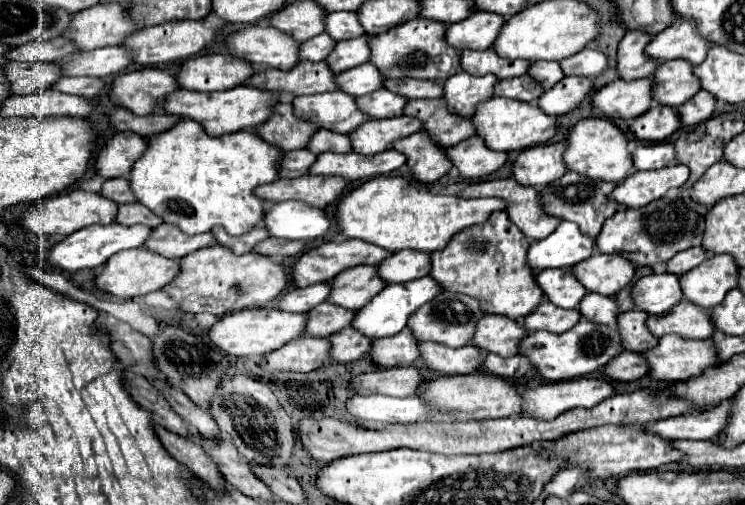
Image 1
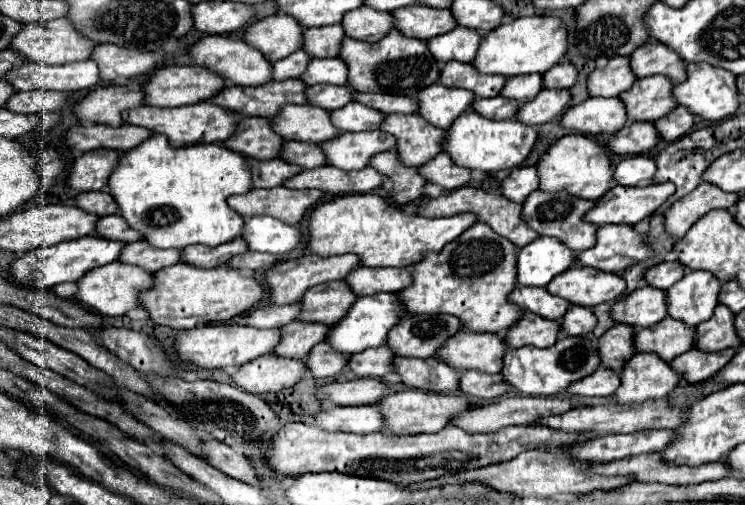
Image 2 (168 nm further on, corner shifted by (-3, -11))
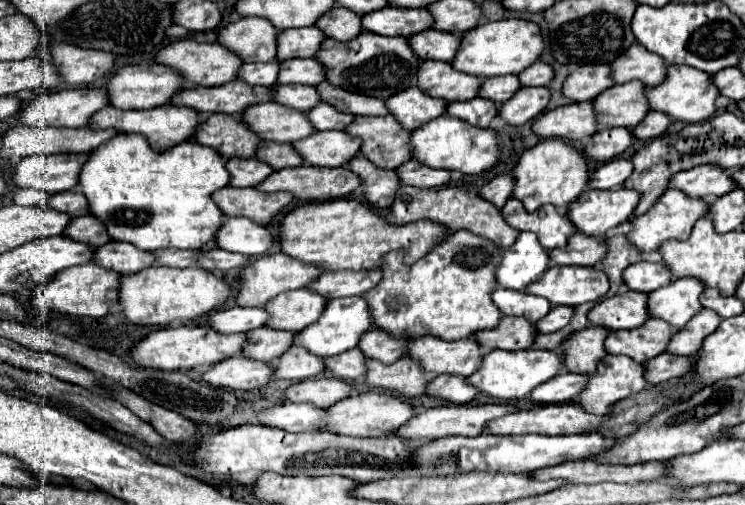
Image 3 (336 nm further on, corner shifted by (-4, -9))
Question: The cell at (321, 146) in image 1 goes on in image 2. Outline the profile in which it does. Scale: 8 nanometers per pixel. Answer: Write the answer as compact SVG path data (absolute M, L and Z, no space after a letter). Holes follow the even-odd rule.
M293 140L285 142L281 160L287 160L289 164L299 164L301 168L317 168L325 164L325 156L317 144L293 142Z

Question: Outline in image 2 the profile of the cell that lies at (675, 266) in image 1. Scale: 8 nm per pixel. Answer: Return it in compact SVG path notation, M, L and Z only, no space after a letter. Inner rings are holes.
M673 260L673 262L661 262L661 264L651 266L651 268L643 274L643 278L647 280L649 286L659 288L659 290L667 290L667 288L673 286L677 280L681 280L683 274L685 274L683 264L679 264L677 260Z

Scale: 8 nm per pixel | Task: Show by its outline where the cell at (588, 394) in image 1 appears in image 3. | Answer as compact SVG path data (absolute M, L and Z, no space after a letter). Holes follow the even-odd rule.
M466 404L466 406L438 406L438 408L428 408L422 410L416 418L412 418L412 422L408 422L408 426L404 426L404 430L400 430L402 438L428 438L428 440L436 440L436 438L444 438L444 436L478 436L486 430L486 424L490 420L496 420L500 416L512 414L516 412L516 406L510 404Z

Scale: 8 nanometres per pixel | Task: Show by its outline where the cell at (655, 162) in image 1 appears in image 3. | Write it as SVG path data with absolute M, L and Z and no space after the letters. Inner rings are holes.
M614 158L610 162L606 162L604 166L600 166L596 172L592 172L590 176L590 188L600 188L600 190L608 190L614 186L622 186L626 182L626 178L632 174L634 164L628 158Z

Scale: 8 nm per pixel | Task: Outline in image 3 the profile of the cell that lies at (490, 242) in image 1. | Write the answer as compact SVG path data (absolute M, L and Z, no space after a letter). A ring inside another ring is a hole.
M470 230L454 232L448 242L436 246L430 254L414 264L404 262L404 250L384 256L384 282L366 294L376 328L394 334L438 336L444 340L470 338L480 330L498 326L502 312L494 306L492 292L496 290L496 270L502 260L502 250Z

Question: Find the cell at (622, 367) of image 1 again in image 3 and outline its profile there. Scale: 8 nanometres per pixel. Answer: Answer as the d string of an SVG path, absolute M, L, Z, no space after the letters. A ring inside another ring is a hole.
M564 372L552 378L552 382L544 382L544 386L538 386L530 398L534 402L544 402L544 404L564 404L574 400L590 382L590 374L574 374L574 372Z

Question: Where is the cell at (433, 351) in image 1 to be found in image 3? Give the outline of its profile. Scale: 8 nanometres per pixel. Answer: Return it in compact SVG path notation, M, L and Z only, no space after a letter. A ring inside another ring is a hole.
M400 358L400 362L394 364L382 364L378 360L368 362L368 374L366 382L374 388L384 388L390 392L398 392L406 398L416 398L426 392L428 382L432 376L420 366L420 362L412 358Z

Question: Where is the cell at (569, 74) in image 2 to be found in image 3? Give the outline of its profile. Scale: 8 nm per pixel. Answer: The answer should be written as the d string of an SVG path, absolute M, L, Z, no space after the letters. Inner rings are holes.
M536 62L536 66L530 66L520 74L522 86L548 86L552 78L554 78L554 68L544 62Z

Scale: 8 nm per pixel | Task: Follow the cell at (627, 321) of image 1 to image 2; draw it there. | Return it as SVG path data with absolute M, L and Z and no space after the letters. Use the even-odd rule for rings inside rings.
M615 324L599 338L599 356L603 356L603 368L621 370L633 354L633 328L627 324Z

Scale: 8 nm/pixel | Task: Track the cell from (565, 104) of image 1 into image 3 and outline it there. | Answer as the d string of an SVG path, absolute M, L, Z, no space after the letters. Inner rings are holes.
M546 86L522 88L520 94L516 94L516 98L500 106L500 116L512 126L522 126L540 116L546 110L548 102L550 102L550 90Z

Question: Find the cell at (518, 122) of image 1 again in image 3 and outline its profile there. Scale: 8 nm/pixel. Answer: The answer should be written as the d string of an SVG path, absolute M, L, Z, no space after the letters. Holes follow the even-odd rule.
M450 114L434 118L432 122L428 122L428 126L420 126L416 132L412 132L412 148L416 160L432 168L460 170L462 174L480 174L482 170L490 170L498 164L502 154L496 130L470 126L468 122Z

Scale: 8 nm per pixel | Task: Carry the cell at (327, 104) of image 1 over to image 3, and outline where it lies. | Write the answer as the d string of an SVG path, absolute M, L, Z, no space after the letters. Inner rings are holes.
M266 102L250 106L240 116L262 140L272 142L298 142L316 132L306 112L292 110L290 106L278 102Z

